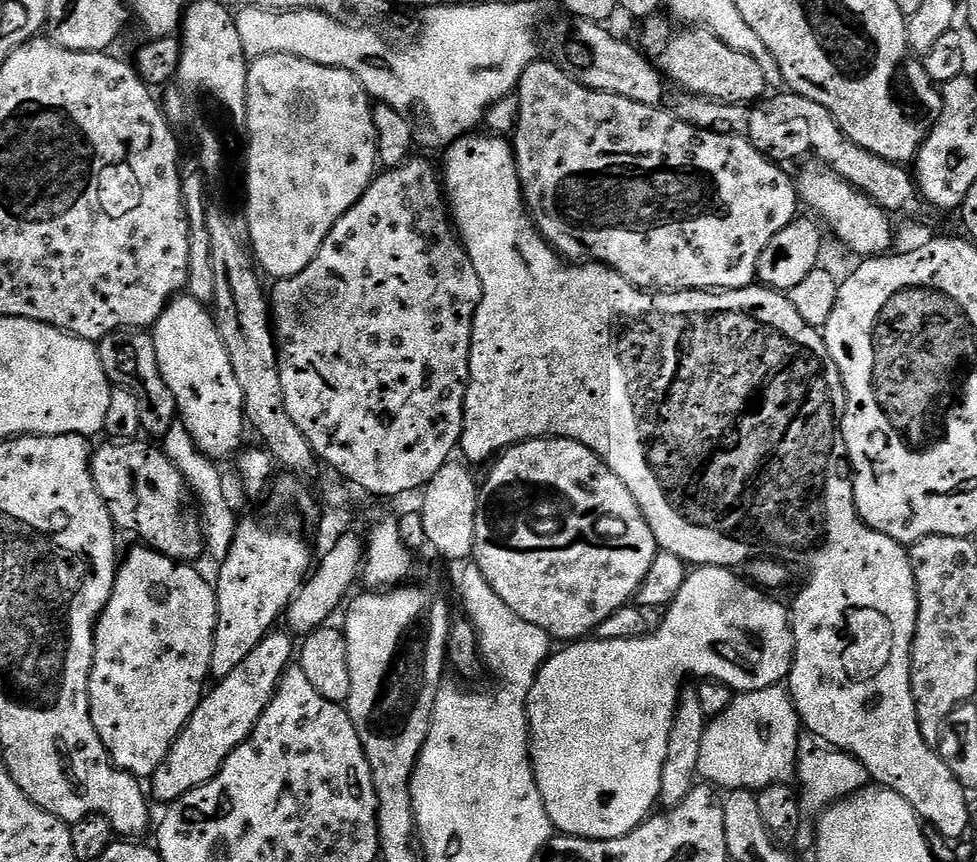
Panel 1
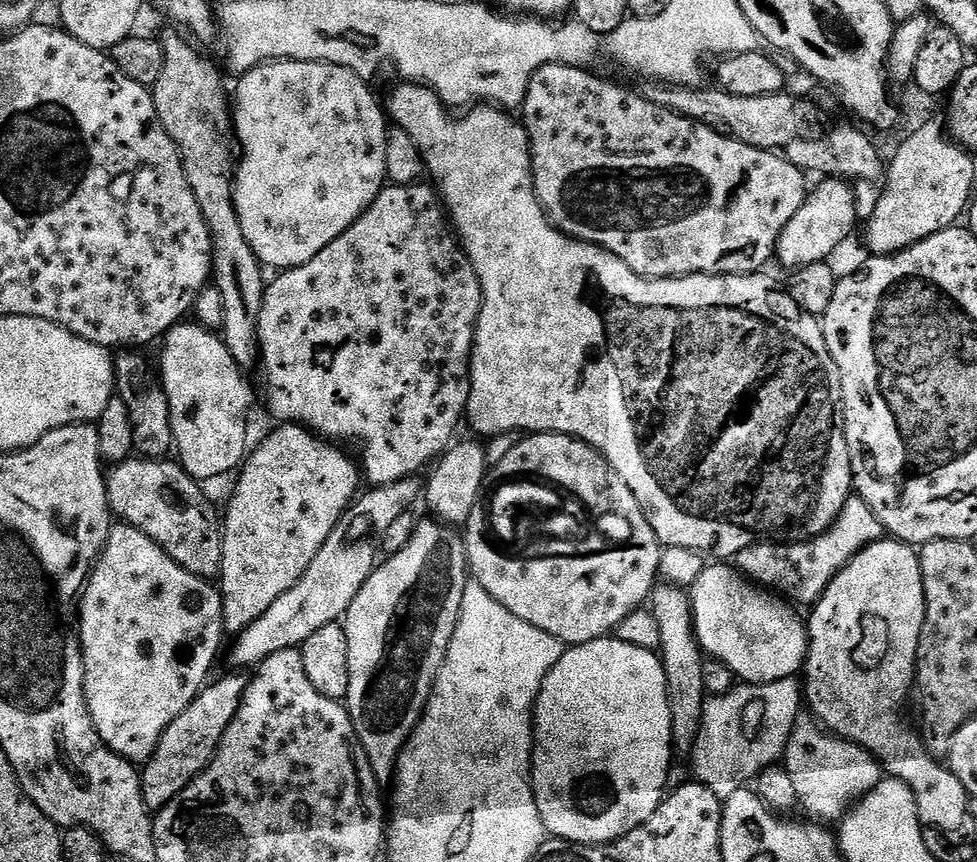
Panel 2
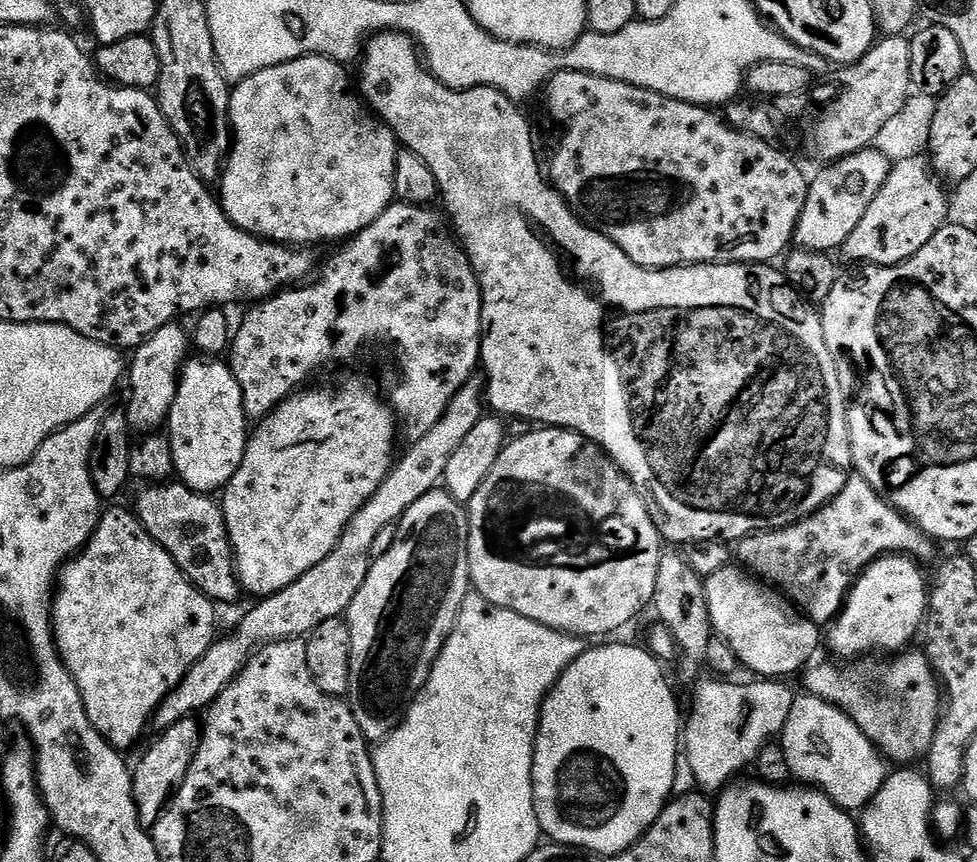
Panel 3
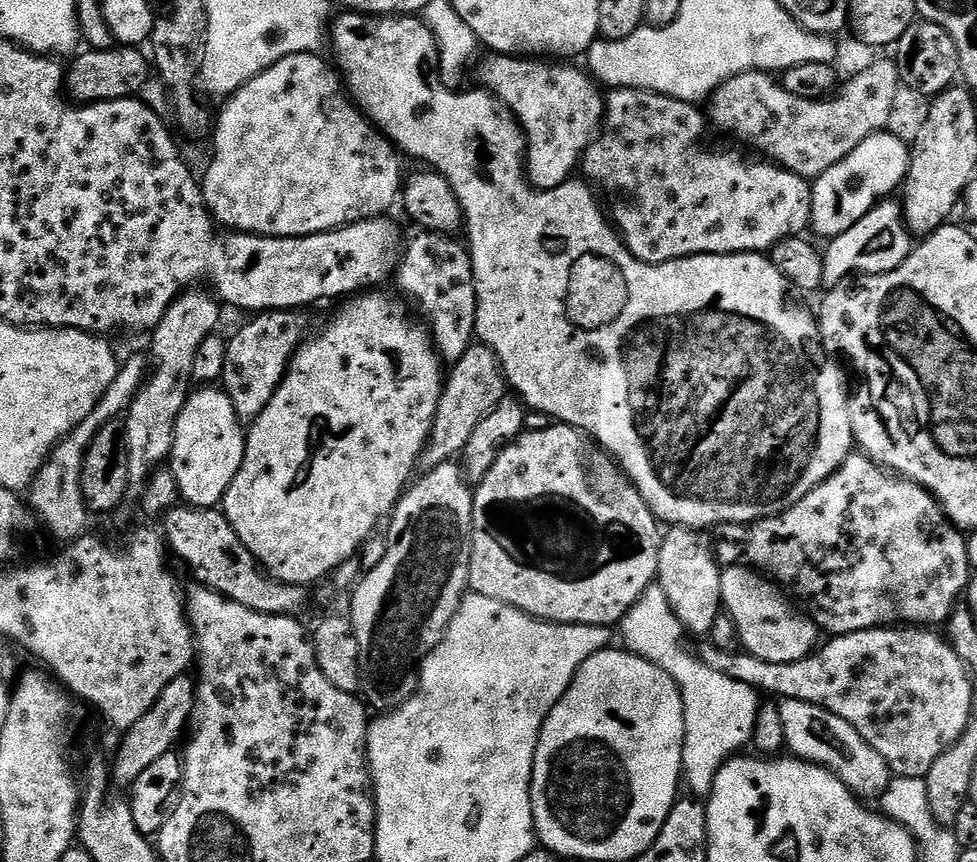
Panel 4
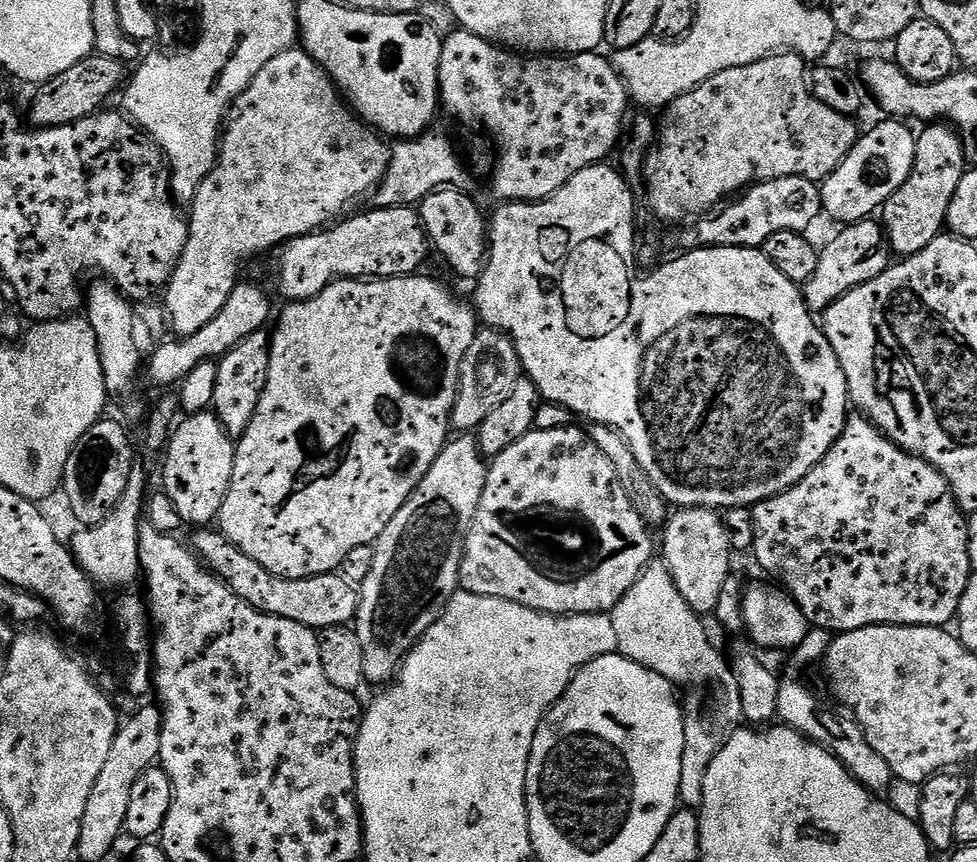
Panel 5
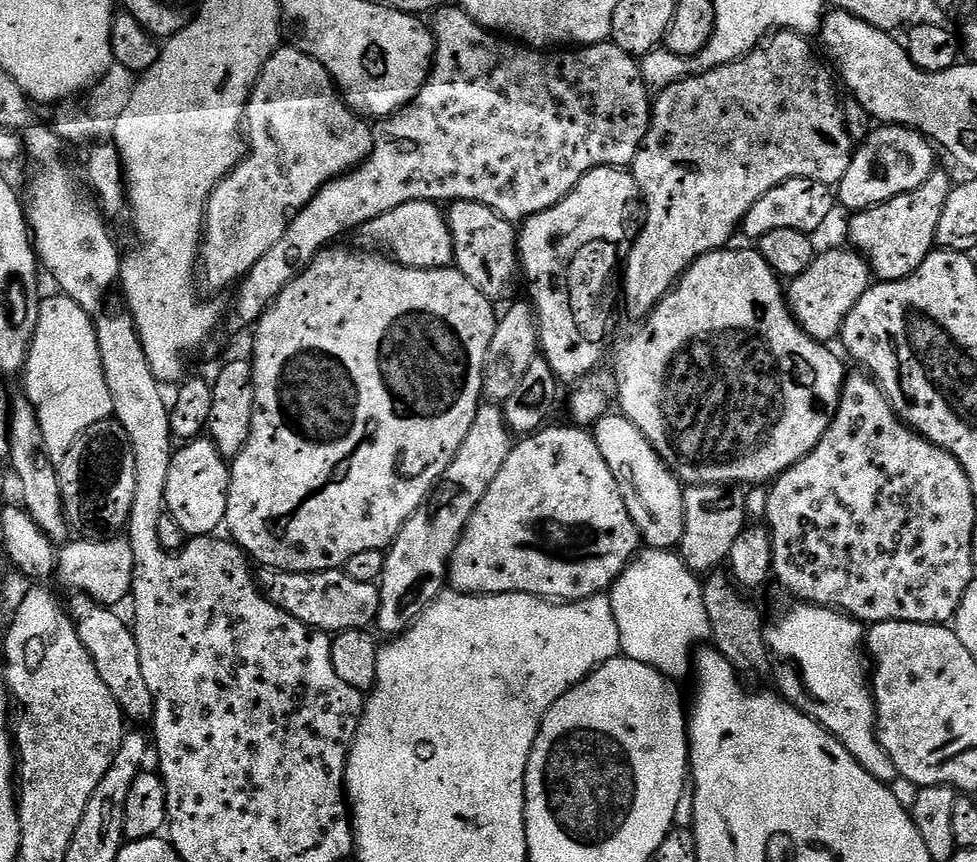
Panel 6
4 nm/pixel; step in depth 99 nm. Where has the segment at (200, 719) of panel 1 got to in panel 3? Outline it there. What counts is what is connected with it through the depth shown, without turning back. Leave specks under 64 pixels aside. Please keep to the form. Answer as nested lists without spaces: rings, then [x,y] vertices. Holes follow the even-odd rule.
[[[189,718],[174,722],[165,732],[159,733],[156,741],[144,752],[144,757],[132,768],[132,797],[134,806],[138,810],[140,825],[152,829],[158,822],[161,812],[171,801],[180,783],[186,778],[190,770],[190,762],[194,758],[196,748],[200,745],[202,731],[199,723]]]

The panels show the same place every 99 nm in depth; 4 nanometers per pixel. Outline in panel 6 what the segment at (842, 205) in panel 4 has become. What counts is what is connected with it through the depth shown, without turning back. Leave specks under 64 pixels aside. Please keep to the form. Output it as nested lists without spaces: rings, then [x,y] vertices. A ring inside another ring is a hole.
[[[880,126],[855,149],[850,166],[838,185],[838,200],[849,208],[849,213],[863,212],[886,202],[898,194],[914,191],[937,167],[933,145],[928,137],[912,128]]]

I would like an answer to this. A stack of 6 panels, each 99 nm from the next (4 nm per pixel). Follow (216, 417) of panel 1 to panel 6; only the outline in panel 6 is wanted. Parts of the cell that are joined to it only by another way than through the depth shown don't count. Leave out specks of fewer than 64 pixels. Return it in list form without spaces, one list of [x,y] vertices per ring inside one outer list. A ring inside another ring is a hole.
[[[207,438],[187,441],[172,453],[170,478],[166,478],[164,508],[167,515],[183,530],[188,538],[208,538],[226,518],[228,487],[232,481],[229,461]]]

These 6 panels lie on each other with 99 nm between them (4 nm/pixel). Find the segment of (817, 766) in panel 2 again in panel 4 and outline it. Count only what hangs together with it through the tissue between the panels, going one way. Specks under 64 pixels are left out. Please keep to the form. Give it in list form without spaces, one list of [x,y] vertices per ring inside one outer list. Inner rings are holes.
[[[780,700],[779,705],[782,727],[786,730],[784,743],[791,755],[830,770],[861,801],[872,802],[884,795],[894,778],[890,766],[886,766],[886,758],[882,758],[882,754],[878,754],[878,750],[850,726],[850,722],[801,700]]]

